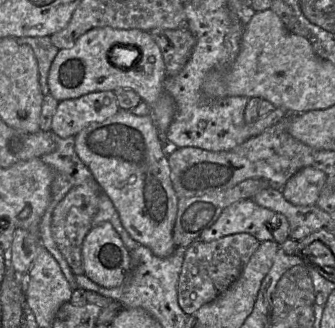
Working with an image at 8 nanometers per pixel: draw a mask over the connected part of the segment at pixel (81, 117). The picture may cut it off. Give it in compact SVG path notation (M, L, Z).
M113 91L91 92L75 99L60 101L51 131L61 138L76 136L94 123L116 115L120 110Z

